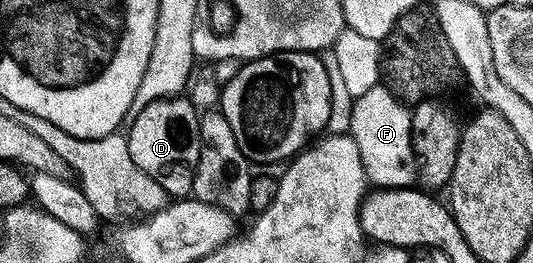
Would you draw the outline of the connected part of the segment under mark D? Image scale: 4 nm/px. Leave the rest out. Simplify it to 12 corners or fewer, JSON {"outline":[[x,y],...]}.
{"outline":[[154,100],[127,128],[130,157],[172,197],[192,195],[200,116]]}

